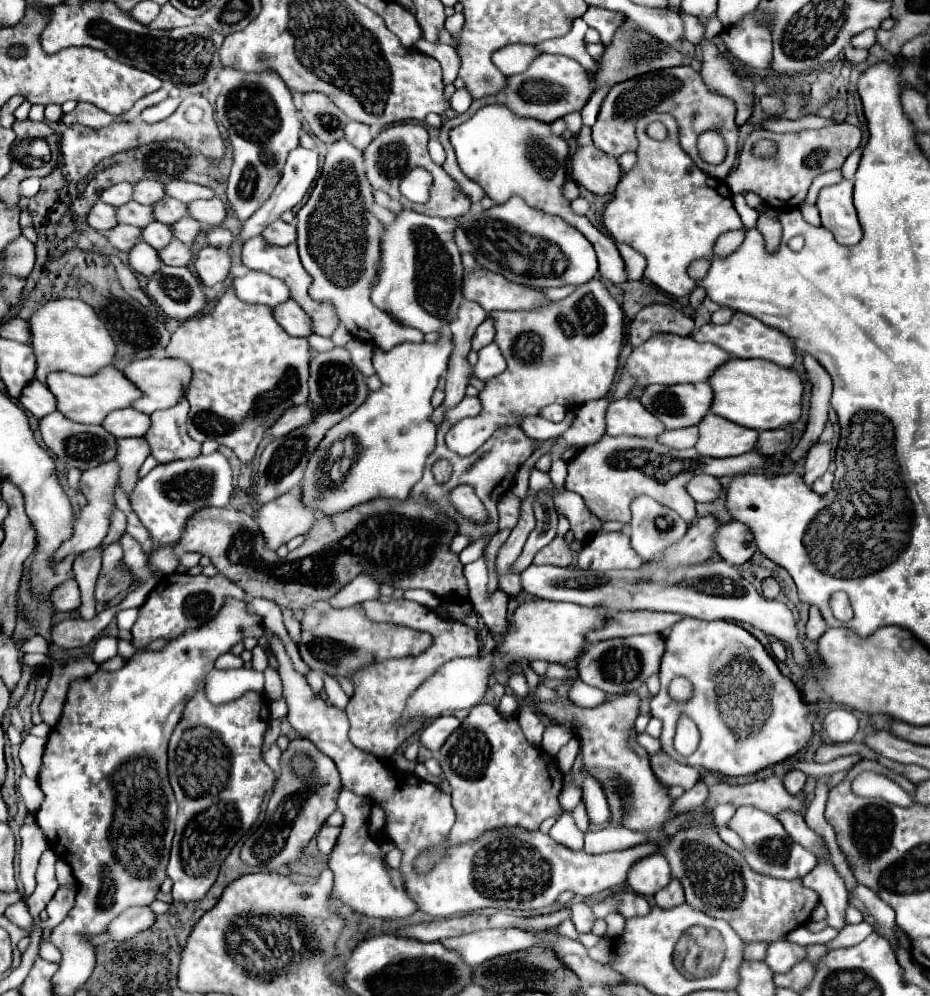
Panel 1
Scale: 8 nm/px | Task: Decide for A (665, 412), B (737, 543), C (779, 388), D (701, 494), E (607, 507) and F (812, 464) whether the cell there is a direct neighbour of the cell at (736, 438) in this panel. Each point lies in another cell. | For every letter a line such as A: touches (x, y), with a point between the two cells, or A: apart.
A: touches (702, 417)
B: apart
C: touches (734, 422)
D: apart
E: touches (721, 457)
F: apart

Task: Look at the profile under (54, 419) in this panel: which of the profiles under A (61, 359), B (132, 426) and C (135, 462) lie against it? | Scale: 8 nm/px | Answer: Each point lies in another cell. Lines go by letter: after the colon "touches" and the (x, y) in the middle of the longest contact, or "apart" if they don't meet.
A: apart
B: touches (107, 432)
C: touches (116, 448)

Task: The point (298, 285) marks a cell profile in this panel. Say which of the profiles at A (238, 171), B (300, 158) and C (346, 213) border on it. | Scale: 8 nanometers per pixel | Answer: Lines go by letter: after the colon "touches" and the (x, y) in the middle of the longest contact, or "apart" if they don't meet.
A: apart
B: touches (251, 237)
C: touches (311, 281)

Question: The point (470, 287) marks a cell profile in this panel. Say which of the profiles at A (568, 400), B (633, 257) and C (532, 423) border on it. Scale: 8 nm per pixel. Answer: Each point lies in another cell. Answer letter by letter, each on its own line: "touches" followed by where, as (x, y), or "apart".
A: touches (518, 310)
B: apart
C: apart

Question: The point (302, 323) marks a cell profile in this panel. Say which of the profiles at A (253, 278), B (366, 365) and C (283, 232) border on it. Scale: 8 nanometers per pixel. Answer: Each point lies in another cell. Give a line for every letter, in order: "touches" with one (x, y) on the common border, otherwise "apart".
A: touches (280, 303)
B: apart
C: apart

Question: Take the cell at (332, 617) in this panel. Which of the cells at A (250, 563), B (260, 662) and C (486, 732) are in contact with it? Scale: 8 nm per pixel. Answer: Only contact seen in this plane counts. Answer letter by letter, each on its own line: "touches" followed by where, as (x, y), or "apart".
A: touches (310, 605)
B: apart
C: apart

